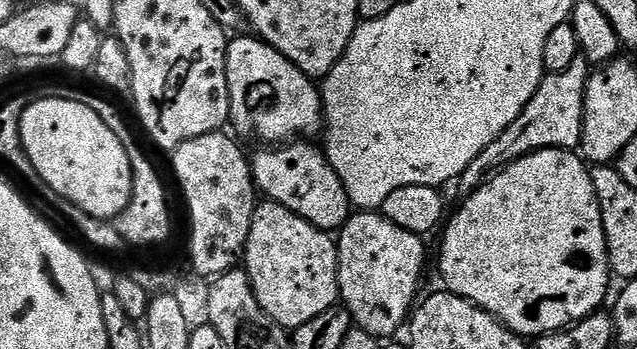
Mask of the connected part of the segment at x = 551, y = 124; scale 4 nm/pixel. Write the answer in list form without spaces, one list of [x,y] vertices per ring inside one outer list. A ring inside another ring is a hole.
[[[581,57],[572,61],[568,69],[549,72],[536,89],[532,101],[524,105],[520,117],[516,117],[516,121],[512,121],[512,125],[508,125],[508,129],[504,129],[504,133],[500,133],[500,137],[496,137],[496,141],[492,141],[492,145],[488,145],[488,149],[484,149],[480,157],[476,157],[476,161],[472,161],[472,165],[468,165],[468,169],[464,169],[464,173],[458,176],[456,186],[462,190],[462,193],[475,191],[495,171],[505,167],[514,159],[532,154],[533,151],[543,151],[553,147],[561,151],[577,148],[582,142],[587,78],[588,64]]]

